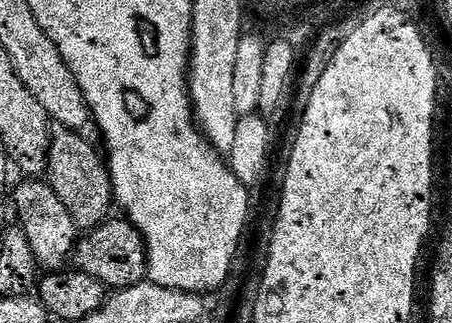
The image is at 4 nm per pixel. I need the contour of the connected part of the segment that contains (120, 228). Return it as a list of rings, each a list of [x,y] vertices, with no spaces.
[[[126,217],[115,218],[108,218],[107,222],[86,232],[76,242],[73,263],[107,289],[119,292],[147,279],[147,244],[143,242],[143,234]]]

